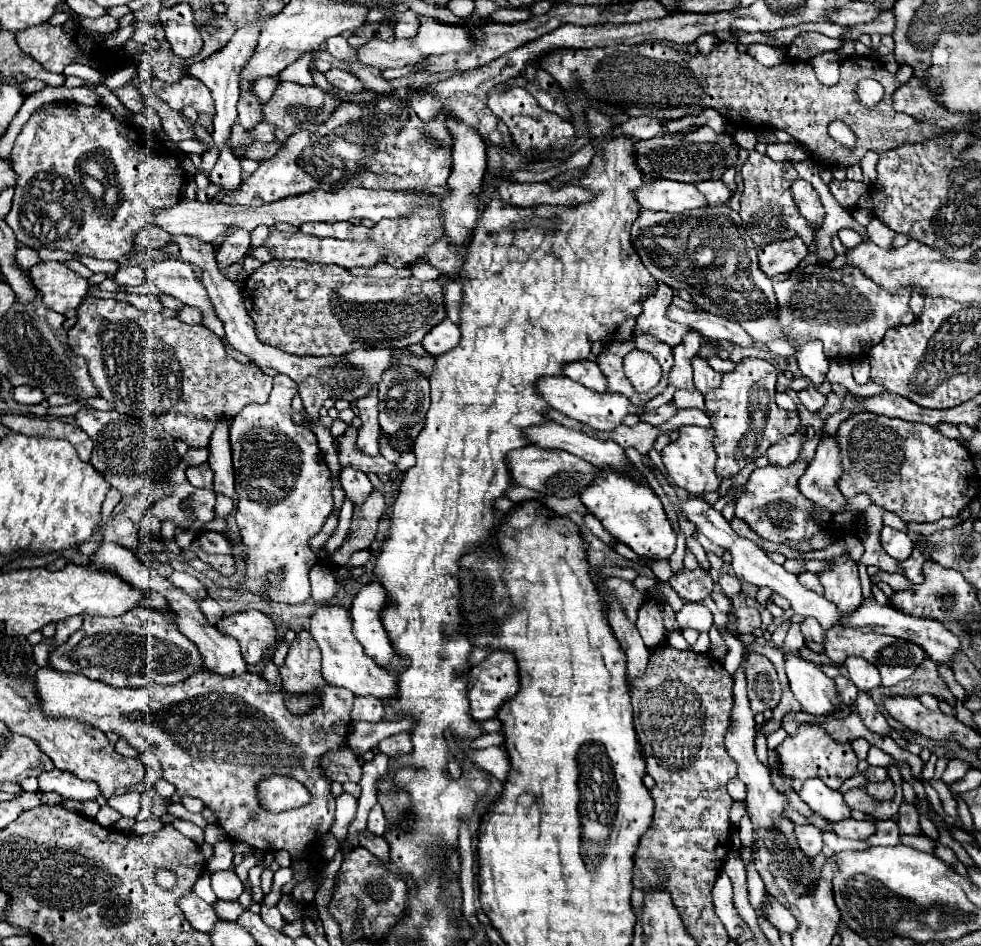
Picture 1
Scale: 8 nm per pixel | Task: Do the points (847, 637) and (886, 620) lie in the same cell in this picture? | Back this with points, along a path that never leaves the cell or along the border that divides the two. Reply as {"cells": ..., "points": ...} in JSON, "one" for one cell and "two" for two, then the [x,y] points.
{"cells":"two","points":[[843,623],[847,627],[857,628],[862,632],[877,632],[897,637],[898,640],[914,641],[925,649],[927,657]]}

